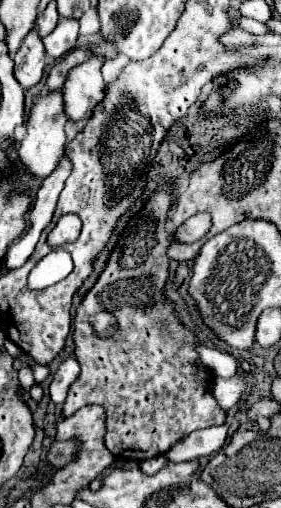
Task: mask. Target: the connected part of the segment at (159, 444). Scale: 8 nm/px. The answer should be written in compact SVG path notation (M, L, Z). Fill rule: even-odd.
M166 180L156 186L152 196L144 202L144 210L140 214L134 214L116 246L110 252L110 258L100 272L96 284L90 288L90 292L84 296L82 304L76 310L74 318L74 356L80 364L80 376L76 382L70 386L62 414L64 418L72 416L76 410L88 406L88 404L98 404L106 410L106 446L110 448L112 456L116 458L128 458L128 460L148 460L152 456L166 454L174 444L184 440L190 432L210 428L214 424L224 424L226 412L218 406L214 394L212 394L212 380L214 374L210 368L200 360L200 354L196 346L200 344L198 336L190 332L178 318L174 302L168 300L166 296L166 284L170 278L170 258L168 258L168 246L172 242L196 242L200 240L208 228L210 220L186 220L180 228L170 232L166 228L168 222L168 212L172 210L172 192L174 192L174 182ZM98 312L110 312L116 322L118 330L116 336L108 338L114 342L98 340L94 334L94 328L90 324L90 316Z

